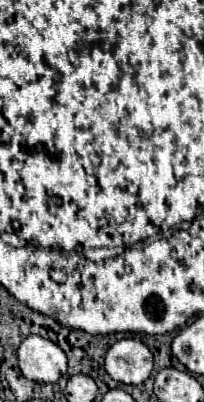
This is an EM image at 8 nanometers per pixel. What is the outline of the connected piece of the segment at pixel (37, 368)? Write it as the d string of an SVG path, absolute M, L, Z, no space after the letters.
M31 334L19 346L19 368L29 380L55 384L67 370L67 356L55 342Z

